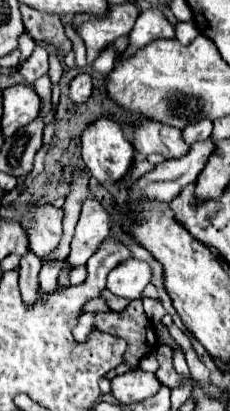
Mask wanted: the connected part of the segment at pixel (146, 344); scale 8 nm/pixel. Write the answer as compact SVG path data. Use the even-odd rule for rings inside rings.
M140 300L130 302L122 312L106 312L98 314L94 326L102 332L122 336L128 342L126 352L126 364L136 366L140 358L144 358L148 352L154 350L152 342L156 340L154 324L146 316Z

